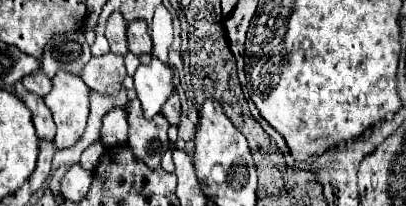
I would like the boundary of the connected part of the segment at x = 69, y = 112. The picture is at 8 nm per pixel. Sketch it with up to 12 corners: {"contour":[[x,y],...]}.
{"contour":[[57,73],[43,101],[57,125],[55,145],[73,147],[85,133],[89,87]]}

